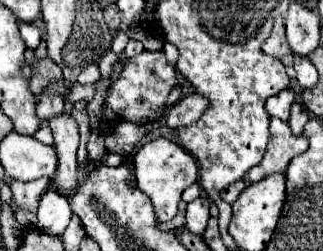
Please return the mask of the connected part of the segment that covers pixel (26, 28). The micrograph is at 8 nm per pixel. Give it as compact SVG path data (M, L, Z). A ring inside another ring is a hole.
M22 23L20 25L20 33L22 33L22 37L24 37L24 41L26 41L26 45L30 49L38 47L40 37L42 37L42 29L36 23Z

